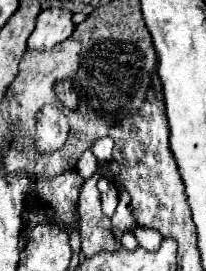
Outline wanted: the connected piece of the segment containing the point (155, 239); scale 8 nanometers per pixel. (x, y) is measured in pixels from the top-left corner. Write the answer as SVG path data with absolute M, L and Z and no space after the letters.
M149 227L135 229L135 237L137 237L139 245L145 247L147 251L155 251L155 249L159 249L159 245L161 245L161 241L163 241L161 233L157 233L155 229L149 229Z

